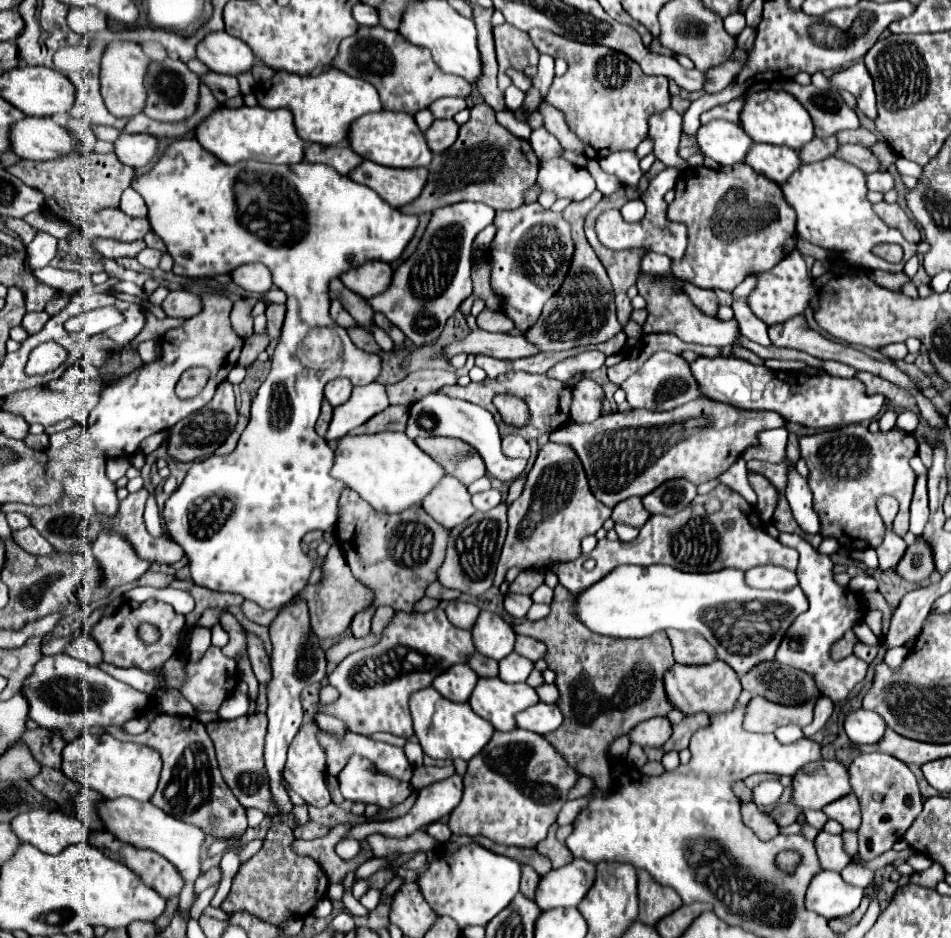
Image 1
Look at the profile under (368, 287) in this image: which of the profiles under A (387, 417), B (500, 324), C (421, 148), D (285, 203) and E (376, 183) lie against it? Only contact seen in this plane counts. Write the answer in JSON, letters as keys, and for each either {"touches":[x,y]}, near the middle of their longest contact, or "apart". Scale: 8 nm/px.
{"A":"apart","B":"apart","C":"apart","D":{"touches":[363,263]},"E":"apart"}

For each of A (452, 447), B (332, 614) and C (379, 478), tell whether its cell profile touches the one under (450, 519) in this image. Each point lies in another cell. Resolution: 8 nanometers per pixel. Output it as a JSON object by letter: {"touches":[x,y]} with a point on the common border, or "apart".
{"A":{"touches":[457,479]},"B":"apart","C":{"touches":[431,489]}}

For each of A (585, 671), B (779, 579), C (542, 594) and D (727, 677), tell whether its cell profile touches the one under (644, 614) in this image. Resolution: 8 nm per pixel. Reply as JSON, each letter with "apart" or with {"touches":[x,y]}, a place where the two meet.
{"A":{"touches":[604,634]},"B":{"touches":[765,589]},"C":"apart","D":{"touches":[729,666]}}

